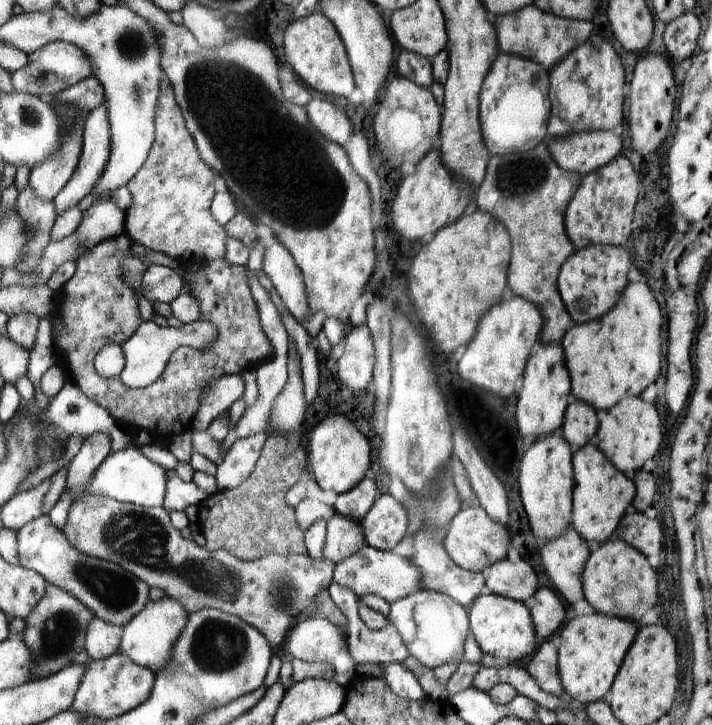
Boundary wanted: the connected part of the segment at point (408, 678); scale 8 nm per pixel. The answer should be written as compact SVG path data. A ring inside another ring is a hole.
M402 663L378 665L384 668L384 681L398 696L410 701L422 701L426 696L418 680Z

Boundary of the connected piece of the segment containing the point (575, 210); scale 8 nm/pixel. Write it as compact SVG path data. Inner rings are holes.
M620 152L610 163L589 172L581 180L574 196L568 203L564 224L568 238L576 250L588 245L614 245L626 247L630 236L630 224L634 214L634 204L640 196L638 178L630 159Z

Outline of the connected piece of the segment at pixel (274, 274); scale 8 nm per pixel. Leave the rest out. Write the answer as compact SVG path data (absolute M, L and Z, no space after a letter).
M280 242L265 248L264 274L271 280L288 312L302 325L311 315L303 274L291 252Z

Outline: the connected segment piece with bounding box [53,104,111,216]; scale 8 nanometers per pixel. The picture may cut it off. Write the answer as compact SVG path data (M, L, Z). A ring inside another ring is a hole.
M104 104L95 108L90 113L89 119L84 122L83 137L81 138L81 155L78 164L66 186L53 200L57 216L74 208L86 194L89 194L95 188L95 184L100 178L100 175L103 174L104 167L108 162L110 154L110 131L107 110Z

